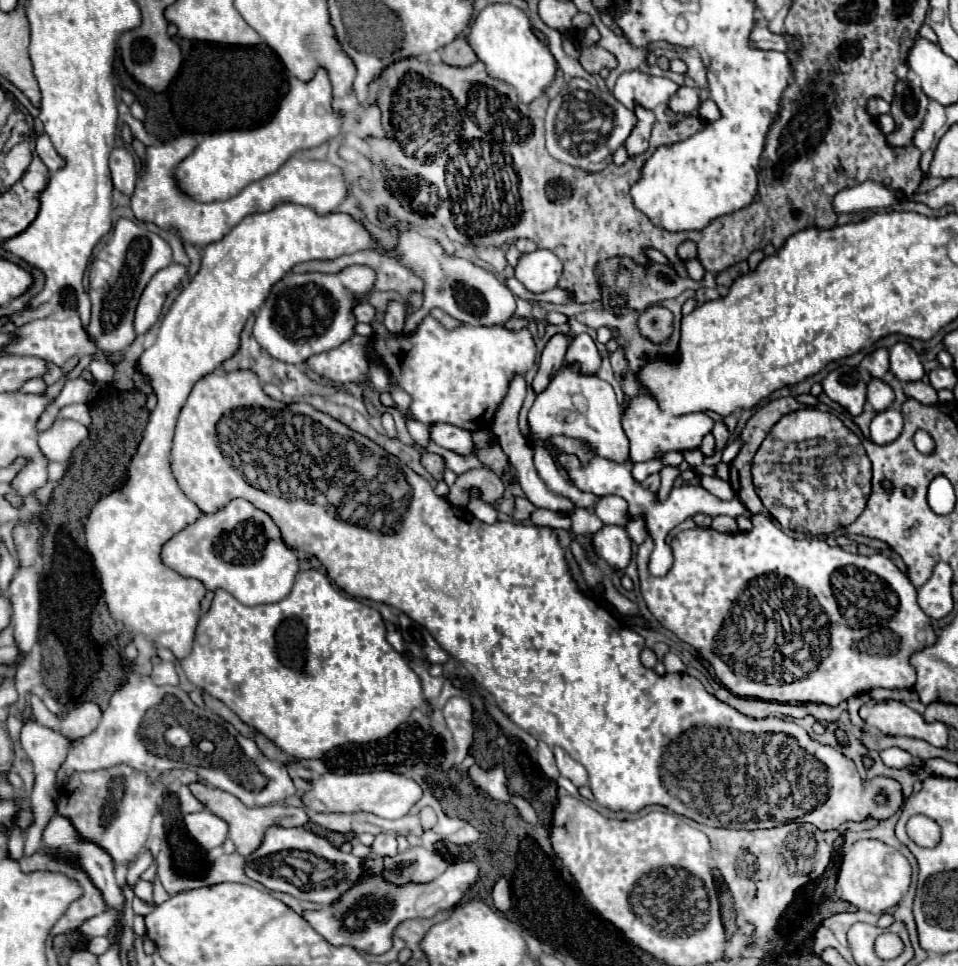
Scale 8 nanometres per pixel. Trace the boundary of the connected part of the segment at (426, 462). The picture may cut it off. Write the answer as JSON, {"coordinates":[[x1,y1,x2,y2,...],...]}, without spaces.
{"coordinates":[[425,452,425,454,421,456,421,464,425,466,425,470,427,470,435,480,441,480,441,478,443,478,443,472,445,472,445,460,443,460,439,454]]}

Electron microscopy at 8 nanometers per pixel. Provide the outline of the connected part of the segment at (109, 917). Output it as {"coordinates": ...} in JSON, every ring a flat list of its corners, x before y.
{"coordinates":[[107,910,107,912,103,912,101,916,95,916,95,918,87,920,87,922,83,922,77,932,79,932,85,940,91,940,91,938,95,938,95,936,107,936,109,928,113,926,113,920,115,920,115,912,113,912,113,910]]}

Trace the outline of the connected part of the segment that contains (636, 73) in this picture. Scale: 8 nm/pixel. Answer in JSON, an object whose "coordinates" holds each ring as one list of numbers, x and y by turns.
{"coordinates":[[633,70,617,78,613,96,629,110,633,108,633,100,639,102,643,108,651,110,657,106,665,106,677,90,679,90,679,84,675,84,669,78,655,78,655,76,643,74,641,70]]}

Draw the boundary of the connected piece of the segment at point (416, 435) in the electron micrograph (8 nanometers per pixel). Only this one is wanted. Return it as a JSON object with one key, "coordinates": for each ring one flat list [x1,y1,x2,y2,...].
{"coordinates":[[407,418,407,428,409,428,409,434,415,442,419,444,427,444,429,442,429,432,427,432,427,426,425,424,419,424,419,420,411,420]]}

